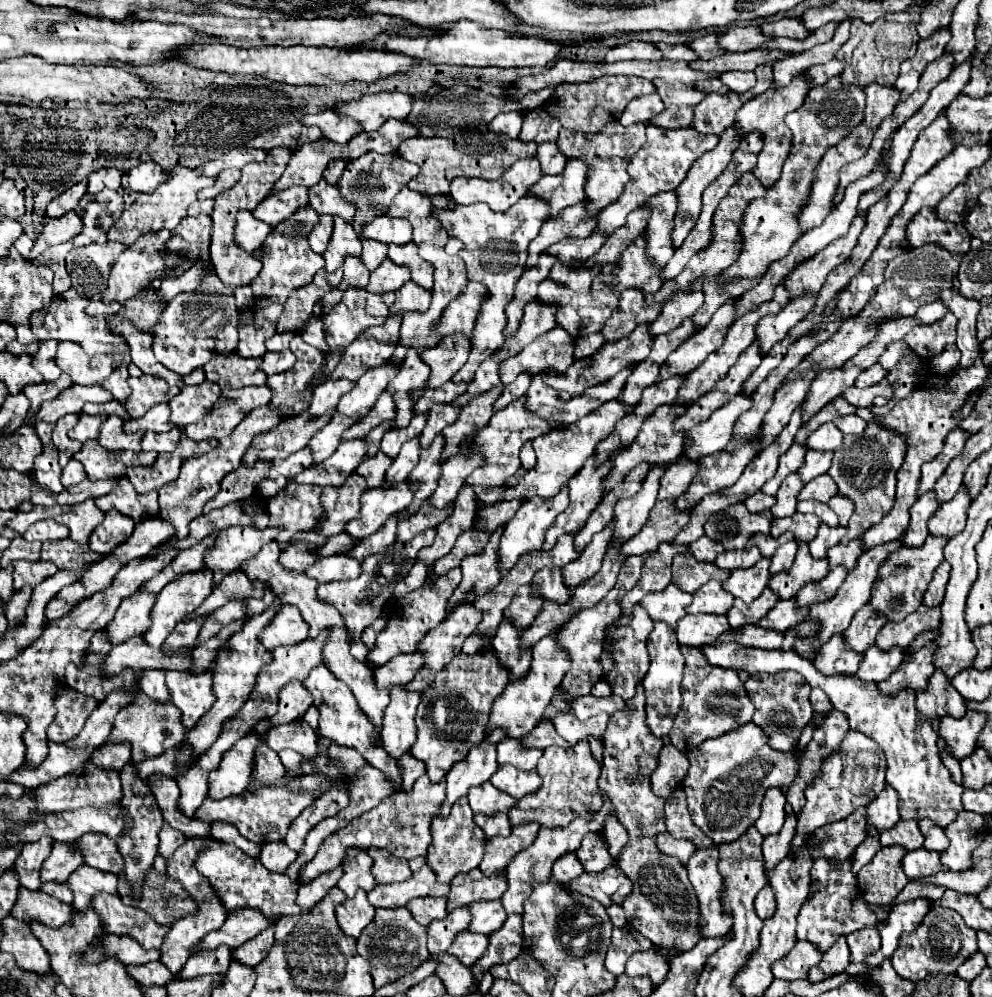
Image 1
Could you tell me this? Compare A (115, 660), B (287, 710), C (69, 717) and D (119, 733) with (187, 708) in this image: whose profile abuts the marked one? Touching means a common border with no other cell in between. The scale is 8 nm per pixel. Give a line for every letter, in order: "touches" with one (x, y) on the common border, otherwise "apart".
A: touches (176, 670)
B: apart
C: apart
D: touches (180, 714)

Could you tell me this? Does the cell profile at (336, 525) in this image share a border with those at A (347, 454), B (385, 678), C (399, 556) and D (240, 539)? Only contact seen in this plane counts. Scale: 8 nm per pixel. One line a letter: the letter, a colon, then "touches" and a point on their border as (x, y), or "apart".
A: touches (341, 485)
B: apart
C: apart
D: apart

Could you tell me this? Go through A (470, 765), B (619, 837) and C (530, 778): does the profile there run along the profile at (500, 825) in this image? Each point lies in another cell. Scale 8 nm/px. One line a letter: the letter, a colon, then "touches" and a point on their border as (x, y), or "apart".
A: apart
B: apart
C: apart

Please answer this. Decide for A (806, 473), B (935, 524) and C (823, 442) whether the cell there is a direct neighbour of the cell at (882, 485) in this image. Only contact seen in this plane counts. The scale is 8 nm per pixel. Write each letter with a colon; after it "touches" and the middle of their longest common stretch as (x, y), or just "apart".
A: touches (830, 462)
B: apart
C: touches (841, 444)

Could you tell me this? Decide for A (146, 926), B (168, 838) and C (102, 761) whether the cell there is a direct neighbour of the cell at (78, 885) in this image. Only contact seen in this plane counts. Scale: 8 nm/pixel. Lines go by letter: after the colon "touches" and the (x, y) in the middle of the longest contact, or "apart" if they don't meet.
A: touches (101, 893)
B: apart
C: apart

